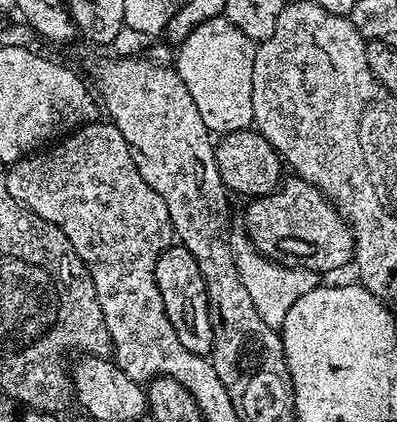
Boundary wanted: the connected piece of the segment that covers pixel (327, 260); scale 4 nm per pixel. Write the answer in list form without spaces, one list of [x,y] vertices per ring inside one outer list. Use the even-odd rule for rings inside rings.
[[[286,178],[271,193],[250,198],[243,234],[272,263],[324,273],[353,263],[353,230],[325,194],[306,179]]]

